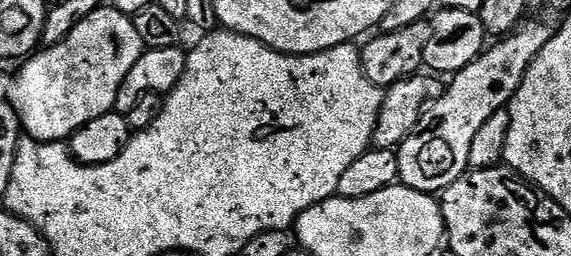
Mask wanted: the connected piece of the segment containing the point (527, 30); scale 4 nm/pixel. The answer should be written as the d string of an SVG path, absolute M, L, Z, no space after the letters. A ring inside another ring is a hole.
M531 21L484 48L479 58L450 78L443 94L432 101L417 127L398 147L399 181L413 191L442 194L469 169L469 147L478 129L499 109L508 108L513 95L525 79L525 71L537 59L541 47L549 43L553 25L547 21Z

